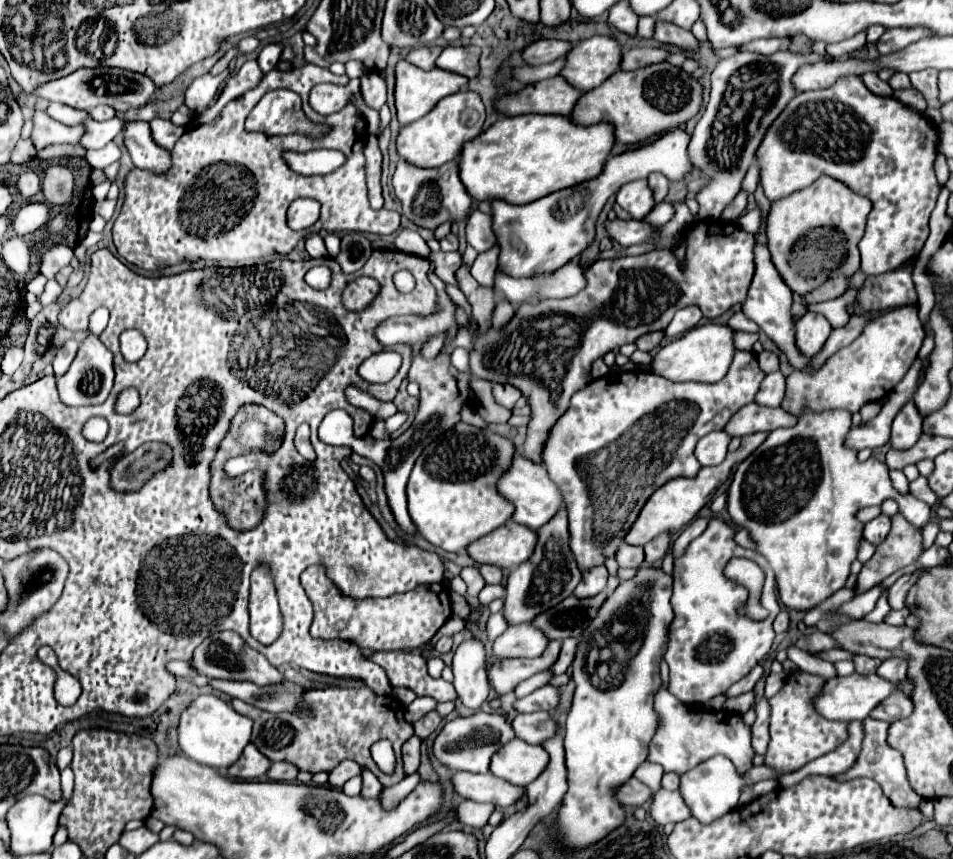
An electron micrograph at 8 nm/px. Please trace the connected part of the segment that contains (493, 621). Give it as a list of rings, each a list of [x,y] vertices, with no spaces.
[[[496,612],[496,614],[490,614],[488,618],[488,624],[486,624],[486,632],[488,632],[488,640],[494,642],[504,630],[508,628],[508,622],[504,622],[504,614],[502,612]]]

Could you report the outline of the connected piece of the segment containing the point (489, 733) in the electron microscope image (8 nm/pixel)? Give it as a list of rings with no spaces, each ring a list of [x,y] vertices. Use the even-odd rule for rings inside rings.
[[[476,712],[472,716],[458,716],[450,722],[444,724],[444,728],[440,730],[440,734],[434,740],[432,746],[432,754],[436,756],[436,760],[450,768],[450,770],[466,770],[466,772],[476,772],[476,774],[488,774],[488,766],[490,766],[490,758],[492,754],[508,740],[512,740],[514,730],[512,726],[494,712]],[[478,734],[482,734],[482,738],[486,738],[486,744],[478,744]]]

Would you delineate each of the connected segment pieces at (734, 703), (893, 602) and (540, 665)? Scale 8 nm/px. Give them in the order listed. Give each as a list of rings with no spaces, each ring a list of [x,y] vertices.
[[[748,692],[748,694],[742,694],[742,696],[736,696],[736,698],[728,698],[724,708],[734,712],[734,714],[746,714],[754,704],[754,692]]]
[[[920,570],[908,576],[902,576],[900,580],[896,580],[896,584],[888,590],[888,602],[894,610],[902,610],[904,608],[904,598],[908,594],[908,590],[916,584],[916,578],[920,578]]]
[[[550,640],[544,654],[538,658],[502,660],[500,666],[494,664],[488,670],[488,678],[494,684],[496,694],[504,696],[506,692],[512,692],[518,682],[522,682],[522,680],[526,680],[538,672],[548,670],[552,666],[552,662],[556,662],[556,658],[560,654],[560,646],[562,646],[562,640]]]

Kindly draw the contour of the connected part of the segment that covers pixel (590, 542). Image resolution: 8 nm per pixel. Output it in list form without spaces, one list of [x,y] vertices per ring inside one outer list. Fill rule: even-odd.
[[[736,350],[728,374],[720,382],[668,382],[652,372],[608,372],[606,376],[592,380],[584,390],[576,392],[570,400],[570,408],[556,422],[544,448],[544,466],[548,476],[564,494],[568,520],[570,520],[570,548],[580,570],[604,564],[606,558],[614,558],[618,546],[624,542],[626,532],[638,518],[644,502],[664,482],[676,476],[692,478],[698,474],[700,464],[694,458],[696,442],[712,432],[722,430],[730,416],[742,406],[750,404],[760,390],[764,372],[756,362],[754,352]]]

